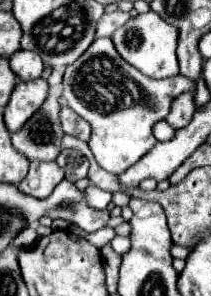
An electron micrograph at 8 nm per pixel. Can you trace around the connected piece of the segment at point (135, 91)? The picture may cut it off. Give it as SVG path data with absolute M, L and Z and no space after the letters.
M95 39L91 47L65 69L63 99L67 105L91 125L89 149L95 161L109 173L123 173L135 165L157 143L153 125L167 117L175 97L193 93L195 81L175 75L167 79L151 79L131 67L115 51L111 39Z

